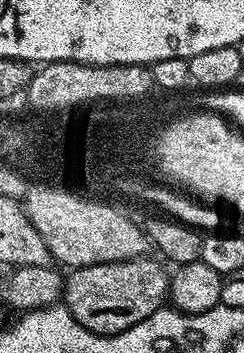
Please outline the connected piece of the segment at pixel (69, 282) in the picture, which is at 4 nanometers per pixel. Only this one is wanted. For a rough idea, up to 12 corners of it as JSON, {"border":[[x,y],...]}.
{"border":[[159,258],[75,268],[63,306],[95,335],[168,299]]}

